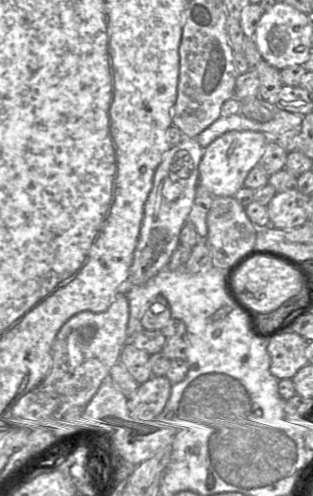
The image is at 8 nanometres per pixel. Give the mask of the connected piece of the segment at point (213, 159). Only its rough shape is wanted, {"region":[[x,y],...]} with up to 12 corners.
{"region":[[231,131],[204,148],[199,188],[233,196],[272,138]]}

